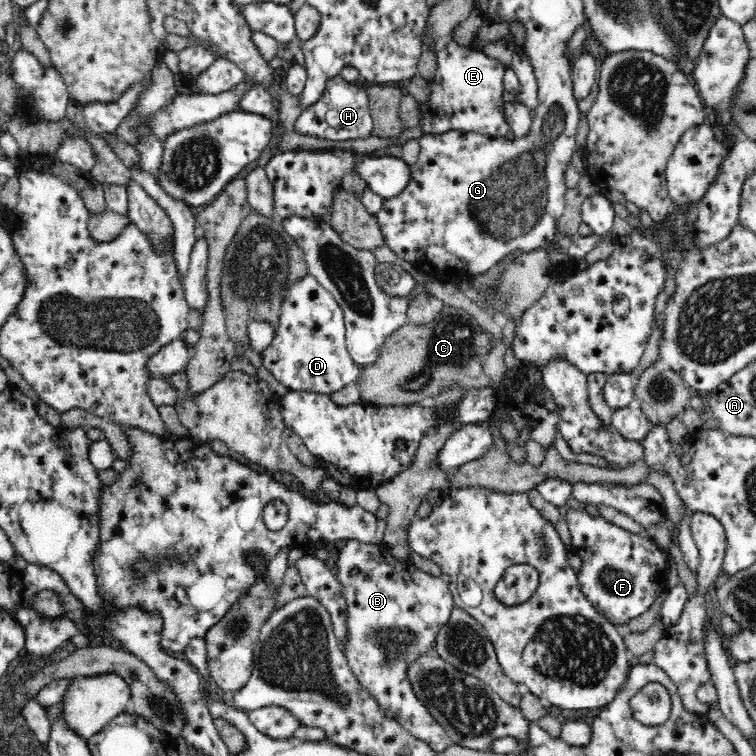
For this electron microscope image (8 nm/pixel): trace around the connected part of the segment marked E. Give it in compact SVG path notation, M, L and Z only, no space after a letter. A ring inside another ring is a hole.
M449 39L439 45L437 59L438 68L430 82L433 99L428 106L419 104L423 132L446 132L454 129L505 138L511 126L505 113L508 102L502 97L505 89L504 64L486 55L483 50L478 51Z

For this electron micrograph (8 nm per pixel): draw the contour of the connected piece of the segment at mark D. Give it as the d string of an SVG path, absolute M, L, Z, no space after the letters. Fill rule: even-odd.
M307 271L306 274L302 274L287 288L286 295L280 304L280 314L278 314L275 329L270 346L261 354L262 364L272 374L274 380L291 392L331 395L332 392L338 392L359 378L358 365L348 354L344 342L345 324L342 309L333 295L320 282L317 282L311 272Z

